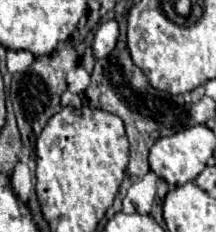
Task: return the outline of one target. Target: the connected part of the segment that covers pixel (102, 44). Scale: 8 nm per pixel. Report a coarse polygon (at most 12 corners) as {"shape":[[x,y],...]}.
{"shape":[[104,21],[94,35],[94,55],[102,59],[114,49],[118,21]]}

